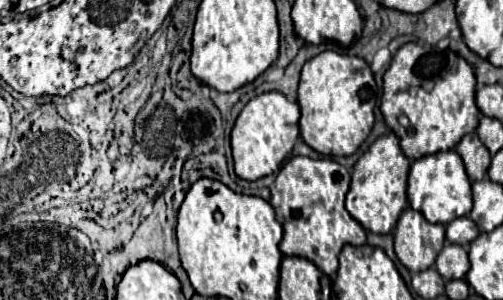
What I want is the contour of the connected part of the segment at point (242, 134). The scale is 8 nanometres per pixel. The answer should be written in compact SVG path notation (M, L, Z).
M266 92L252 98L242 108L232 128L232 156L236 174L244 180L258 180L262 176L278 172L300 134L298 120L300 120L298 104L290 102L280 92Z

